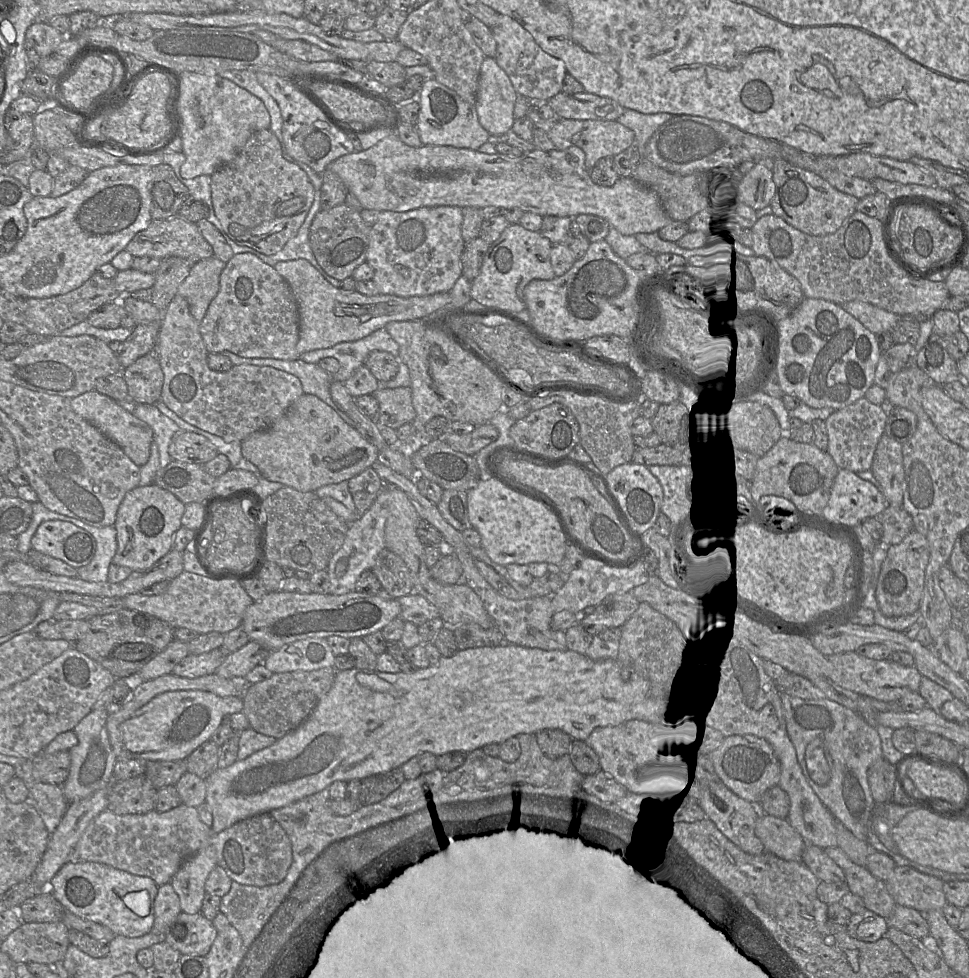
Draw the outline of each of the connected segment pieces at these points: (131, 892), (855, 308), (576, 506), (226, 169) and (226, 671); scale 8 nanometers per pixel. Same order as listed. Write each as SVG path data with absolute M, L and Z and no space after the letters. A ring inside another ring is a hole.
M75 860L65 863L48 884L50 892L66 911L103 924L116 936L126 937L140 937L152 931L158 887L150 877L134 875L103 863Z
M850 301L841 306L873 334L893 330L901 319L899 315L867 302Z
M506 458L500 470L544 493L559 512L569 535L584 548L617 560L627 559L639 549L639 543L620 525L608 500L598 491L588 474L576 464L546 467Z
M271 131L255 132L237 156L211 175L214 213L233 242L249 241L267 256L280 252L303 224L315 190L307 174L283 156L282 144Z
M249 641L238 650L225 655L215 674L228 679L236 676L244 677L257 664L261 664L267 654L268 652L259 643Z

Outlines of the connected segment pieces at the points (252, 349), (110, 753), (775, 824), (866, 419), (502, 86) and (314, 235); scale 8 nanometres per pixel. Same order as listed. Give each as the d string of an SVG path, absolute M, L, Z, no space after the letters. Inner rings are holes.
M250 253L234 254L226 263L220 275L219 292L211 301L203 320L200 322L199 332L208 353L222 353L224 351L229 351L244 358L269 358L278 360L296 360L300 356L296 350L296 344L299 339L299 310L297 301L283 277L281 277L272 266L269 266Z
M106 708L91 710L75 726L78 743L68 750L71 758L70 771L62 790L68 803L84 799L94 792L109 787L113 780L114 766L118 760L110 743L106 728L109 710Z
M760 813L755 834L763 843L766 852L787 861L802 862L807 843L787 819Z
M864 397L849 406L835 410L825 420L825 426L828 436L827 453L838 468L854 473L871 470L874 453L884 434L886 421L886 404L874 405Z
M485 57L479 74L475 109L481 126L491 135L507 133L514 123L517 92L506 72L492 57Z
M345 203L329 210L320 210L310 226L309 242L313 255L324 272L339 281L352 277L353 271L366 262L371 228L372 226L361 218L360 210L355 210ZM322 228L329 233L326 241L322 241L318 235L319 229Z

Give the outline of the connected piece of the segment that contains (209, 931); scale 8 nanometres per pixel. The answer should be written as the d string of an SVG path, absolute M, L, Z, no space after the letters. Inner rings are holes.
M181 911L164 933L164 941L180 954L205 956L216 936L212 921L201 912L188 914Z

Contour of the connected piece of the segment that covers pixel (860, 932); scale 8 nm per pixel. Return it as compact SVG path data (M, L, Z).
M870 910L852 914L847 924L849 935L867 942L886 936L888 928L888 920Z

